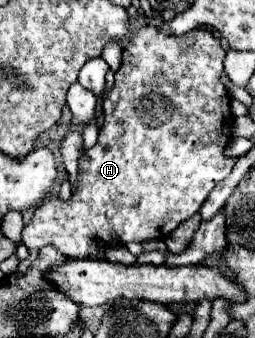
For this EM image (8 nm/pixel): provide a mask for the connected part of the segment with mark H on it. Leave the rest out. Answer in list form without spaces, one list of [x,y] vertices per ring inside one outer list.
[[[143,26],[143,28],[139,28],[135,38],[123,48],[123,64],[115,72],[115,86],[109,92],[109,96],[105,96],[105,100],[103,100],[105,120],[103,120],[103,126],[99,130],[99,140],[97,140],[97,144],[93,148],[89,148],[85,152],[85,158],[79,160],[79,174],[77,174],[77,188],[75,188],[75,192],[71,194],[69,200],[61,200],[59,196],[53,194],[49,200],[45,200],[45,204],[39,204],[39,208],[35,208],[35,212],[33,212],[31,224],[27,224],[23,228],[23,244],[27,248],[55,246],[67,258],[79,258],[79,256],[85,258],[85,256],[89,256],[87,252],[89,252],[89,246],[93,242],[97,246],[111,248],[115,244],[161,240],[161,238],[167,238],[181,222],[185,222],[193,214],[197,214],[201,204],[209,196],[209,192],[217,186],[217,182],[221,182],[225,176],[229,176],[229,172],[233,170],[233,164],[235,164],[235,158],[227,158],[225,156],[225,148],[231,142],[231,124],[233,124],[235,116],[231,114],[227,88],[221,82],[223,60],[225,60],[225,50],[221,48],[219,40],[209,30],[193,30],[193,32],[187,32],[183,36],[169,36],[169,34],[159,32],[157,26]]]

